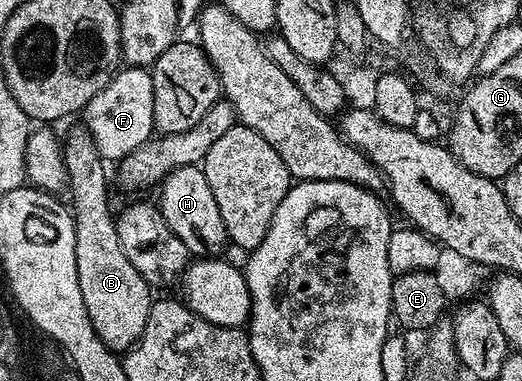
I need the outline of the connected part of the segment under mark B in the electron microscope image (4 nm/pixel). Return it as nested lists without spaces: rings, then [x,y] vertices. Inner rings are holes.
[[[77,126],[62,136],[64,165],[68,175],[67,191],[72,191],[70,211],[76,219],[74,250],[78,266],[78,286],[82,286],[82,302],[86,302],[86,314],[108,348],[122,352],[139,340],[145,329],[149,307],[153,302],[151,285],[122,250],[114,219],[114,210],[108,205],[108,172],[94,138],[87,128]]]

